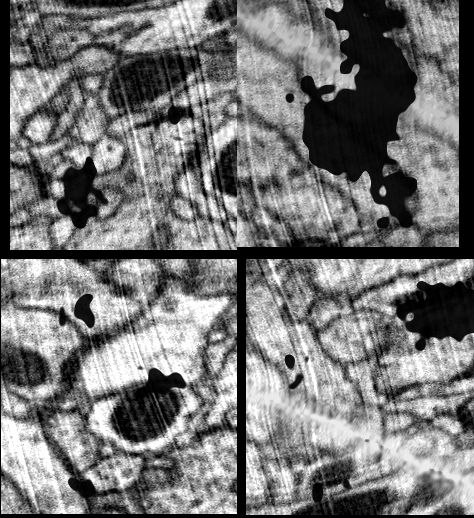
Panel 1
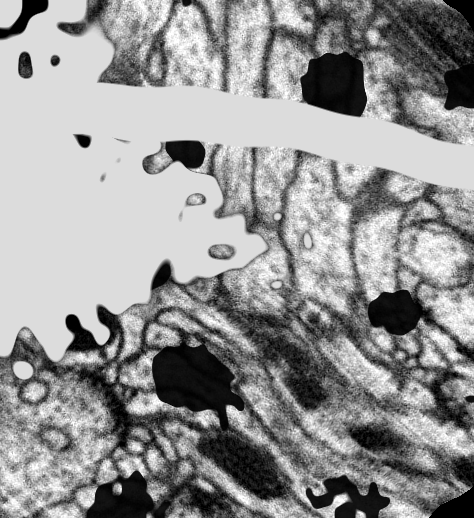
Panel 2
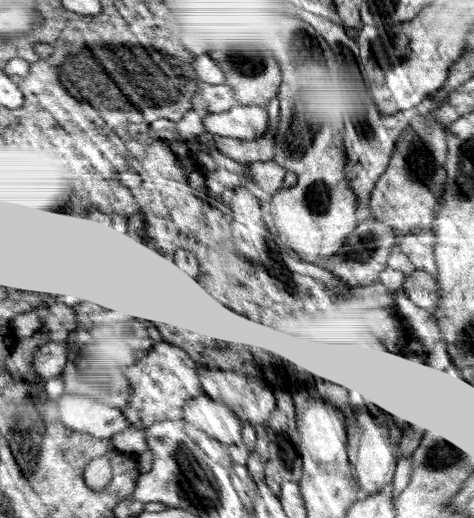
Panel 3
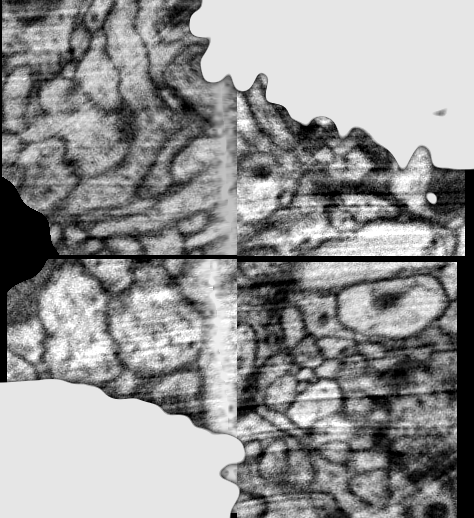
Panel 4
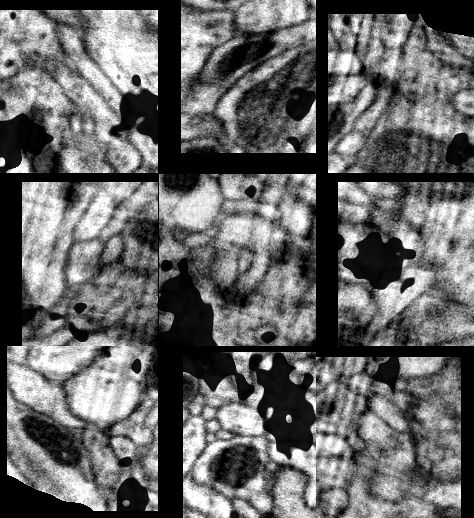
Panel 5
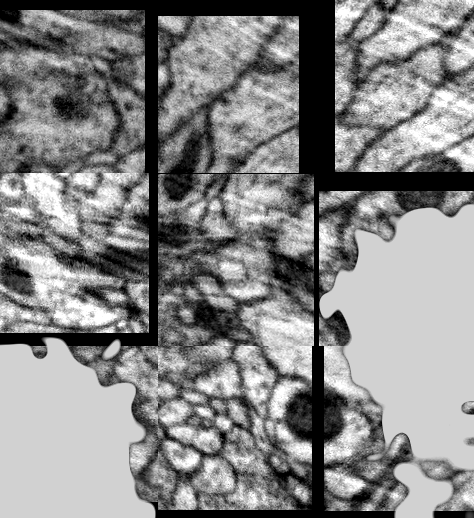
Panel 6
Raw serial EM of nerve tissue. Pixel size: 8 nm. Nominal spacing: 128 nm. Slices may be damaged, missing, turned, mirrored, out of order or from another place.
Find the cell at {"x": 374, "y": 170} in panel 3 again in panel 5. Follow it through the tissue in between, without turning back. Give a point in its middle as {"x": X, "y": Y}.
{"x": 186, "y": 120}

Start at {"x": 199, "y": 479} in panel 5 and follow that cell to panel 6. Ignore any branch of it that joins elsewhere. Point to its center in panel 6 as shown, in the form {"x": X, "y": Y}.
{"x": 208, "y": 441}

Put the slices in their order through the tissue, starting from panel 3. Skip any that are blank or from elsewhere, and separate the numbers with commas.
3, 5, 4, 6, 1, 2

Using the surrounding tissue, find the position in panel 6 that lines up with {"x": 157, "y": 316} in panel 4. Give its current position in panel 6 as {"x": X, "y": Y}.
{"x": 343, "y": 61}

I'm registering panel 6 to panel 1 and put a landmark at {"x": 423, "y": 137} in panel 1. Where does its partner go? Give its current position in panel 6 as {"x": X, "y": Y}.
{"x": 247, "y": 168}

